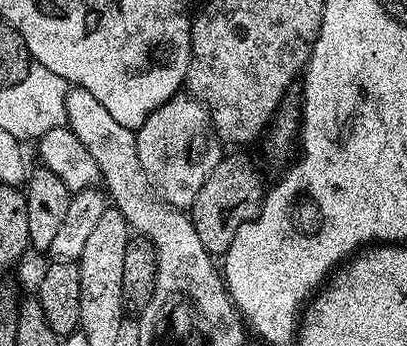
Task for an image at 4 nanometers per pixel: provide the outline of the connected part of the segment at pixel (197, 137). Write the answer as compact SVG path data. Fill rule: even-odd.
M192 95L172 97L163 107L159 107L146 121L135 130L139 147L139 164L149 180L149 187L163 201L168 201L175 209L188 210L195 203L195 195L199 195L199 187L207 183L207 175L215 171L215 167L223 159L223 142L217 136L211 115L207 107Z

